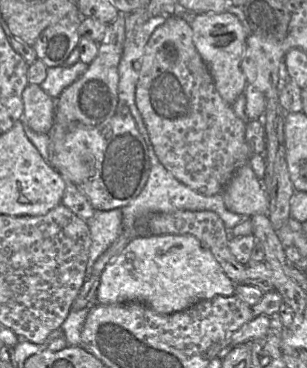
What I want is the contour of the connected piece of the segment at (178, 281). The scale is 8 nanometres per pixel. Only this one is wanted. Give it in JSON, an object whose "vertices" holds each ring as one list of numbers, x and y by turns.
{"vertices":[[151,235,131,239,100,276,97,304,140,302,159,314,183,311,216,296,234,295,235,286,209,249,193,235]]}

